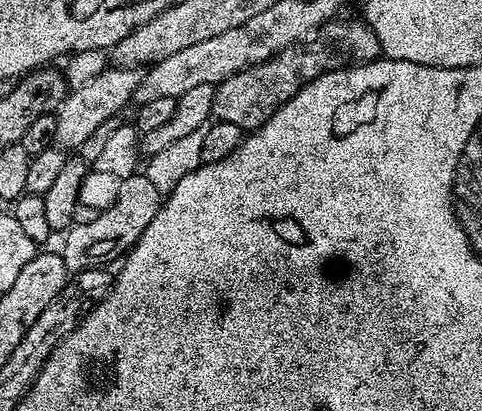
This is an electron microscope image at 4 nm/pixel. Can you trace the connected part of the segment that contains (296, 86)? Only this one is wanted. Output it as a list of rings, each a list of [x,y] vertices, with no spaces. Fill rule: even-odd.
[[[336,19],[327,22],[318,30],[314,39],[308,39],[298,45],[290,45],[276,57],[242,69],[229,79],[215,86],[215,98],[211,108],[215,121],[237,123],[244,131],[260,129],[281,106],[288,104],[292,97],[298,97],[301,90],[307,88],[310,81],[317,81],[325,73],[337,73],[347,66],[370,65],[381,57],[377,35],[362,19],[343,21]]]

